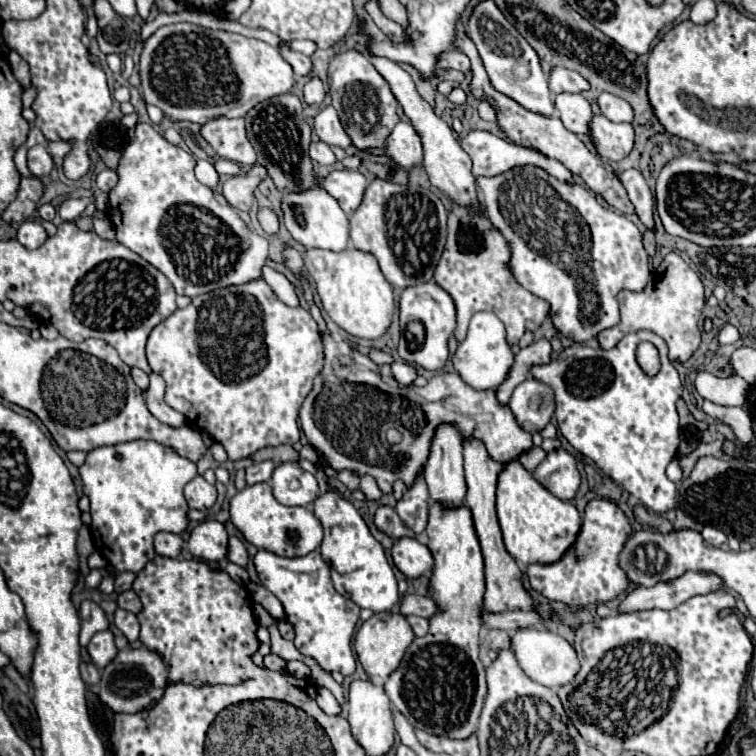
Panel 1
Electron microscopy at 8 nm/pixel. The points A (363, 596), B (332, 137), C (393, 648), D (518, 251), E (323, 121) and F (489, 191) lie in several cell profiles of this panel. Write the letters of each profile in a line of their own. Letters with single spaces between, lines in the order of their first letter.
A
B E
C
D F

